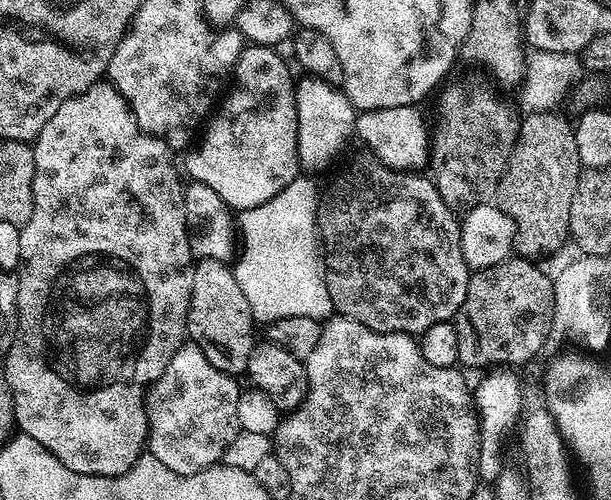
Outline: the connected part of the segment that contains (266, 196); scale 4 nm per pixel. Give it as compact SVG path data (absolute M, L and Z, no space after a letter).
M272 46L245 47L243 55L236 63L232 93L230 88L222 103L215 109L214 115L207 121L202 132L204 141L201 142L200 149L197 152L189 151L189 156L184 160L184 168L192 175L191 179L195 183L210 186L210 190L214 190L214 194L218 194L222 202L231 209L243 210L262 206L262 202L274 198L274 194L290 186L290 182L294 182L301 175L296 80L290 69L290 64L278 58Z

